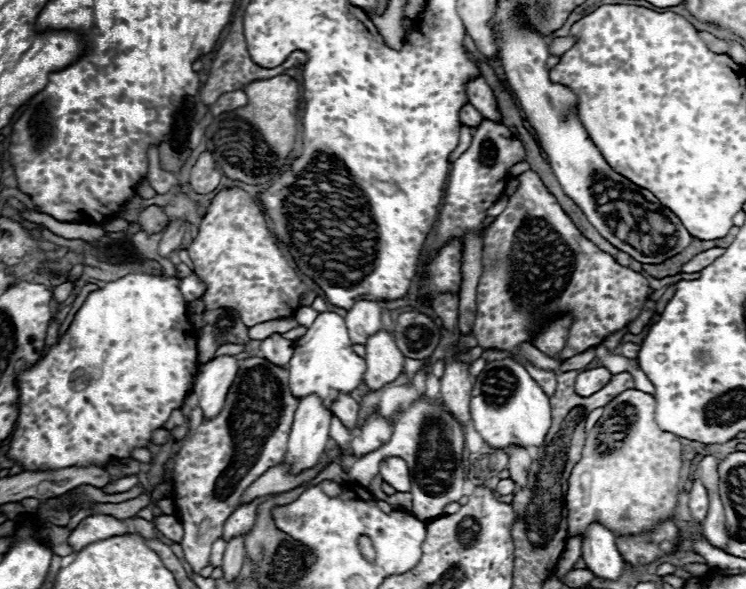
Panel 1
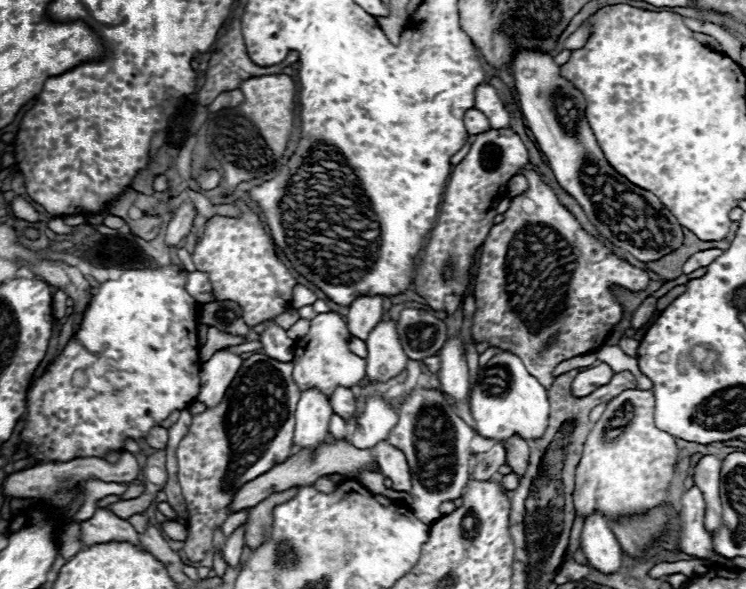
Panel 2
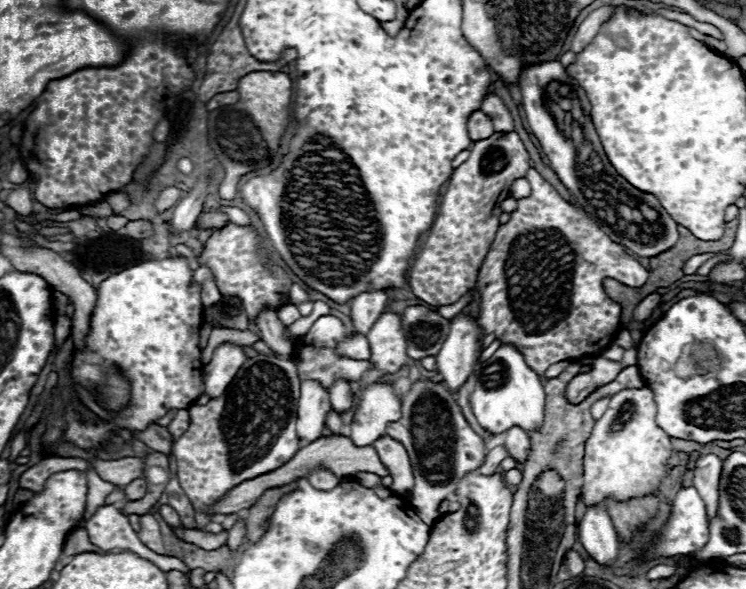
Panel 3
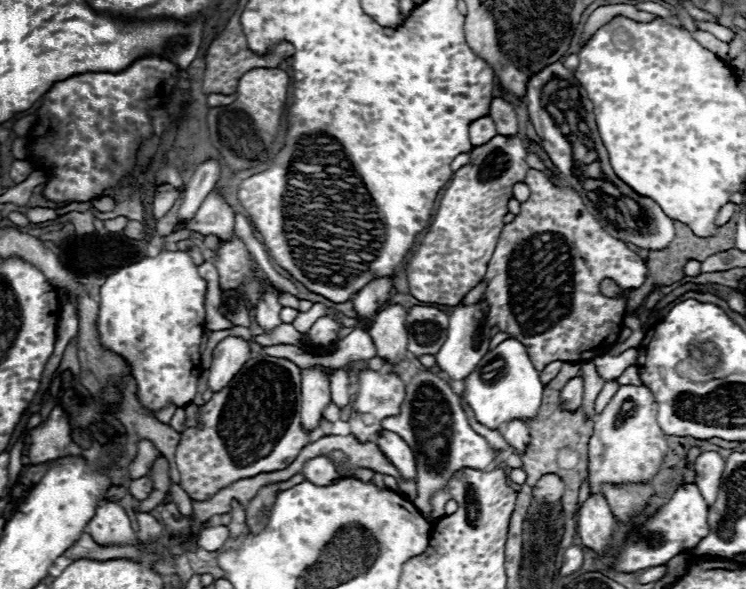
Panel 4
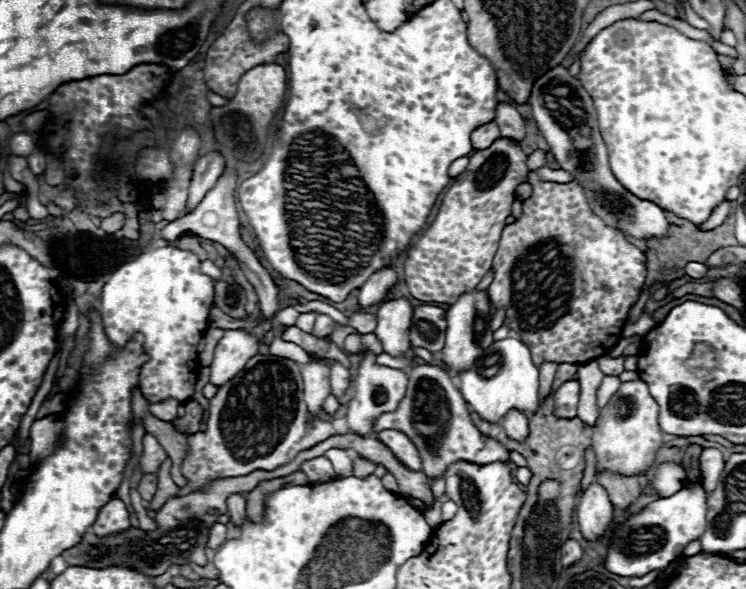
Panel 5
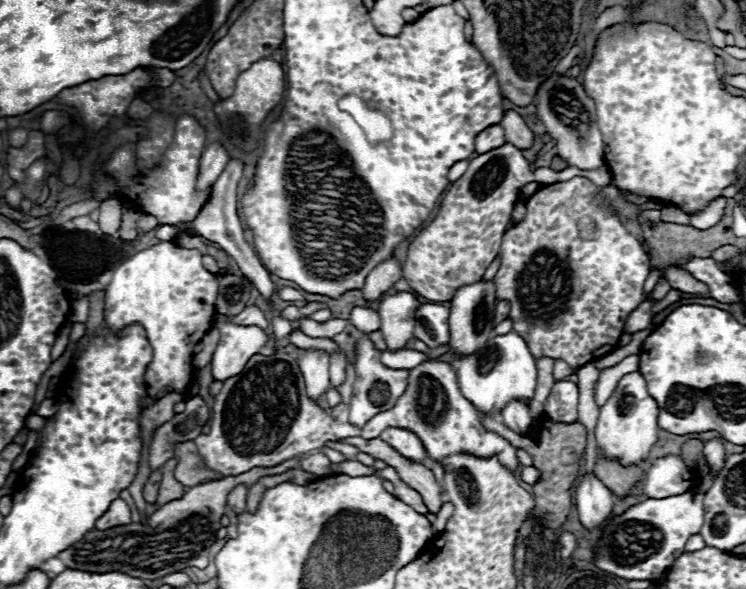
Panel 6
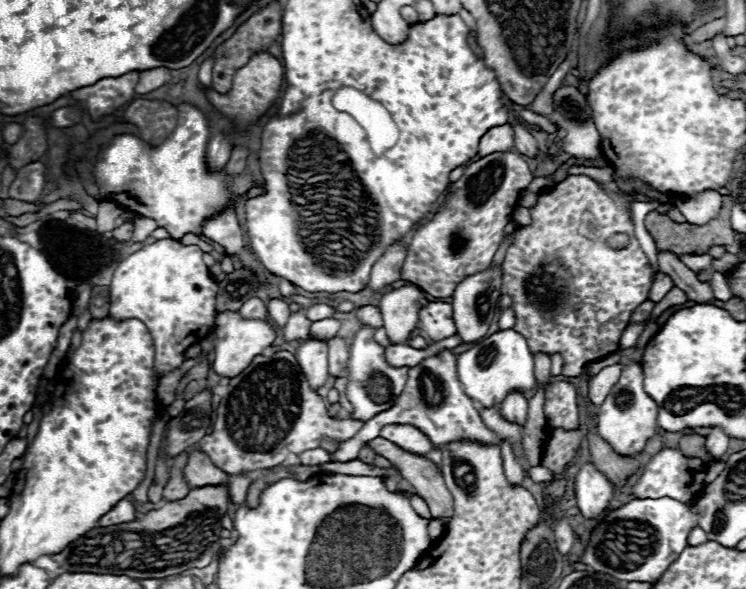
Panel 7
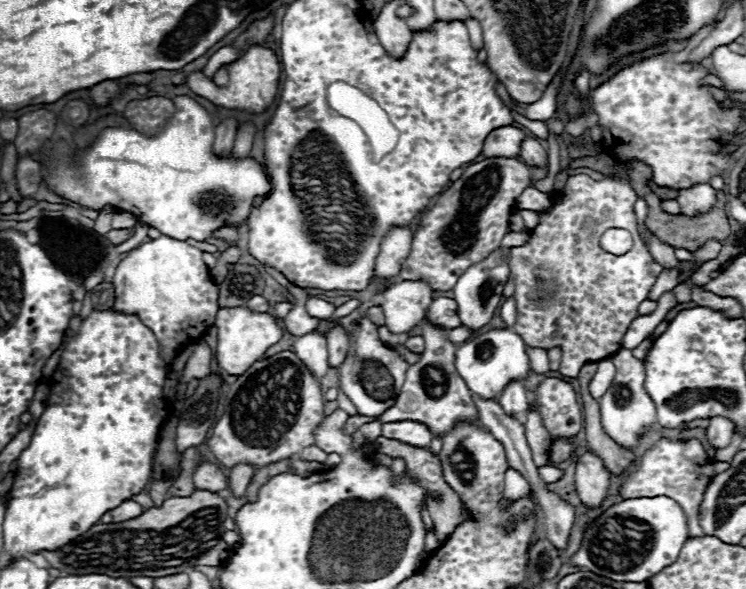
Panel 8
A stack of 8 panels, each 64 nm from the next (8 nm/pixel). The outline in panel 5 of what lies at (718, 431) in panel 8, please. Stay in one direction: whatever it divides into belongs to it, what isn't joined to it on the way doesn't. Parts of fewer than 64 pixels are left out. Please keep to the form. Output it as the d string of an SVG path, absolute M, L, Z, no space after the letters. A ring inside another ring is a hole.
M704 448L700 454L700 468L702 468L702 476L704 476L704 490L706 490L706 494L710 494L710 490L714 490L720 474L724 470L722 452L718 448Z

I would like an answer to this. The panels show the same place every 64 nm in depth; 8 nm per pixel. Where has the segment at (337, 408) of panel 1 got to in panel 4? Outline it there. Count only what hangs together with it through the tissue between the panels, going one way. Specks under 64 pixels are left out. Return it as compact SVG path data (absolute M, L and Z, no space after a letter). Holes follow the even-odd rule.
M342 368L334 370L330 376L330 396L332 396L332 402L340 408L350 402L348 386L350 386L350 380L348 380L346 370L342 370Z

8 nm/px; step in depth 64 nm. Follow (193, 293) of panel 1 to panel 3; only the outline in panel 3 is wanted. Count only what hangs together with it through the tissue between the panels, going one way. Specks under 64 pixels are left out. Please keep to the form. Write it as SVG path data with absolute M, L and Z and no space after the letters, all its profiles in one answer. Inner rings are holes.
M200 266L194 272L194 282L202 284L202 304L206 308L214 306L214 274L208 266Z

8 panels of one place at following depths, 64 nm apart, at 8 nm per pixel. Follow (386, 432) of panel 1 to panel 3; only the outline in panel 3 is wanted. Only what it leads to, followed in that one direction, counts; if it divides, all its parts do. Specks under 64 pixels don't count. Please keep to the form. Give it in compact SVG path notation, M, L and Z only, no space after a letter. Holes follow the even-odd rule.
M372 382L364 388L360 404L356 408L352 428L352 442L356 446L370 446L382 434L386 434L386 422L400 418L402 400L394 392L394 384Z

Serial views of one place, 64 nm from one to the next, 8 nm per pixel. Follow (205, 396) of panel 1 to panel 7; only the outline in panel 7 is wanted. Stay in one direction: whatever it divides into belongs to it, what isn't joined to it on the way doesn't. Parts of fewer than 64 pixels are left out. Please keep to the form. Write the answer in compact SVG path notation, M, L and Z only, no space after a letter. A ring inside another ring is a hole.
M220 312L216 316L216 346L214 346L214 360L212 360L212 368L220 374L220 376L238 376L242 370L246 370L246 366L250 366L250 362L260 356L264 352L264 348L272 346L272 342L276 340L278 332L276 328L272 328L266 320L246 320L240 316L240 312Z

